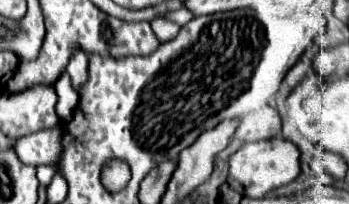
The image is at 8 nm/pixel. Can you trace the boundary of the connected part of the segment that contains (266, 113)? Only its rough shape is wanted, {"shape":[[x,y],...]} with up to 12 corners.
{"shape":[[272,106],[240,118],[234,138],[258,142],[280,134]]}

